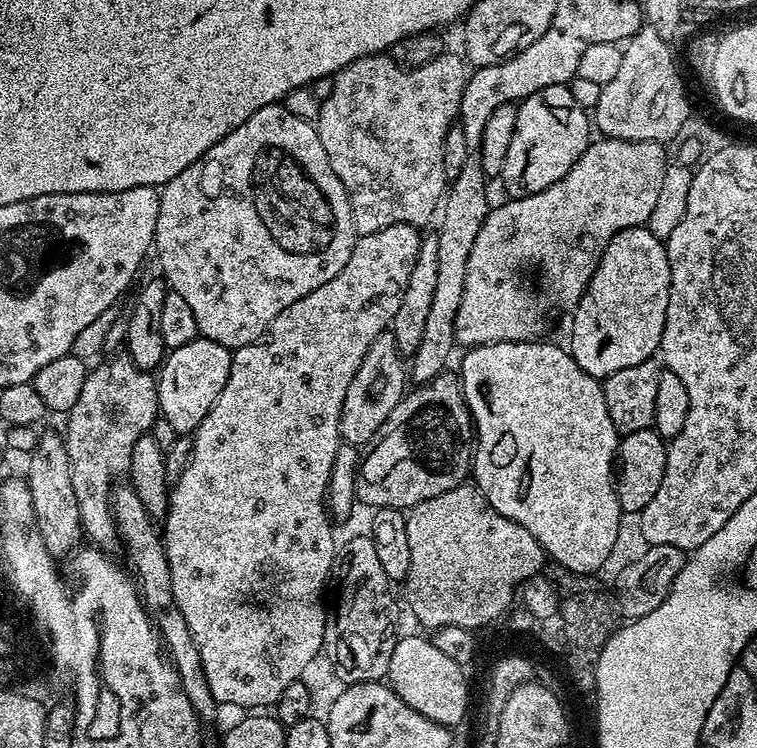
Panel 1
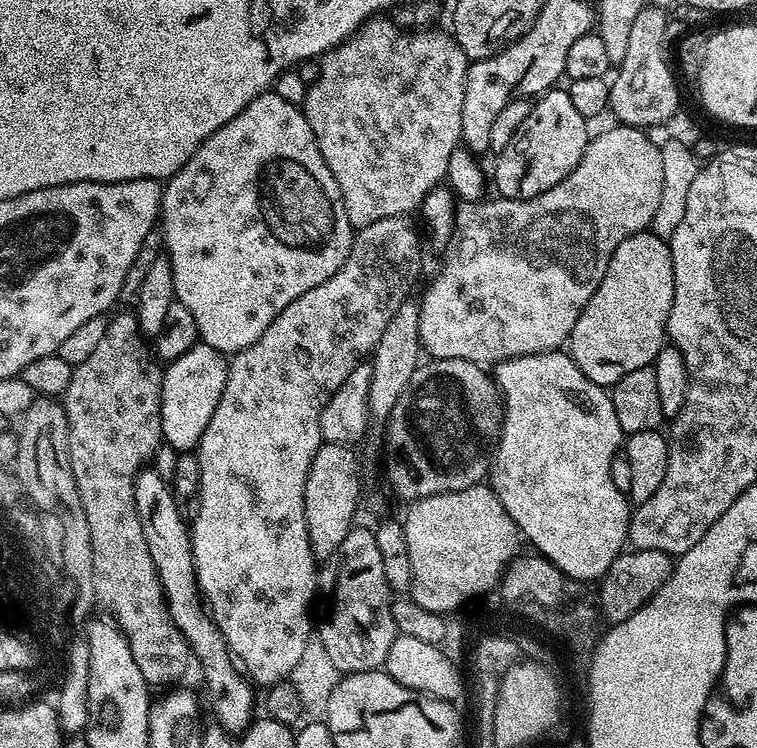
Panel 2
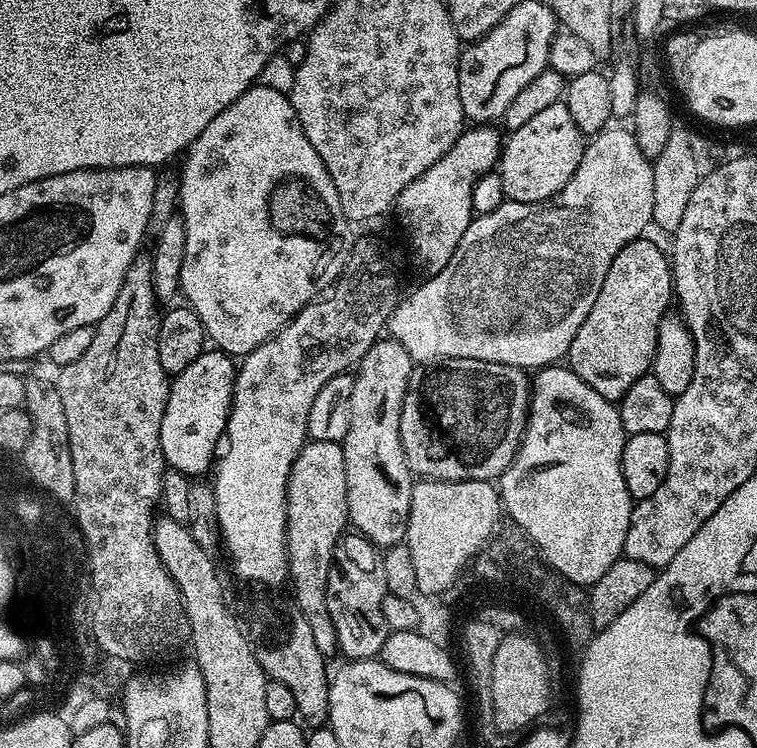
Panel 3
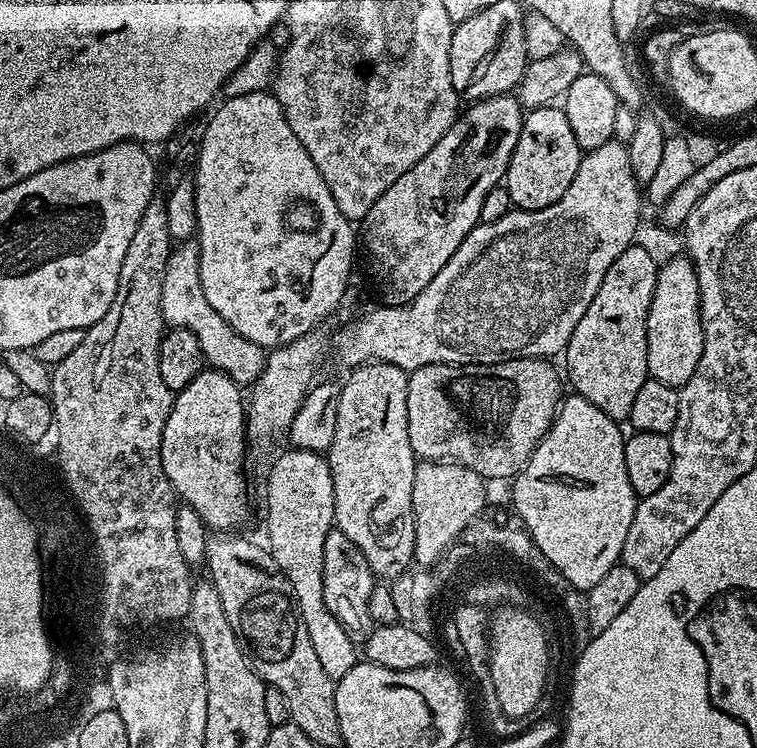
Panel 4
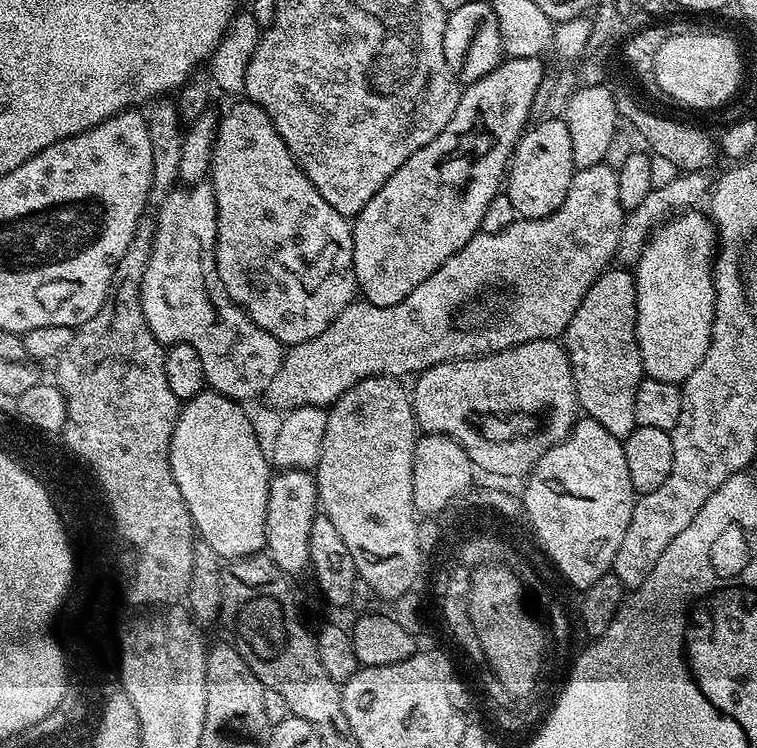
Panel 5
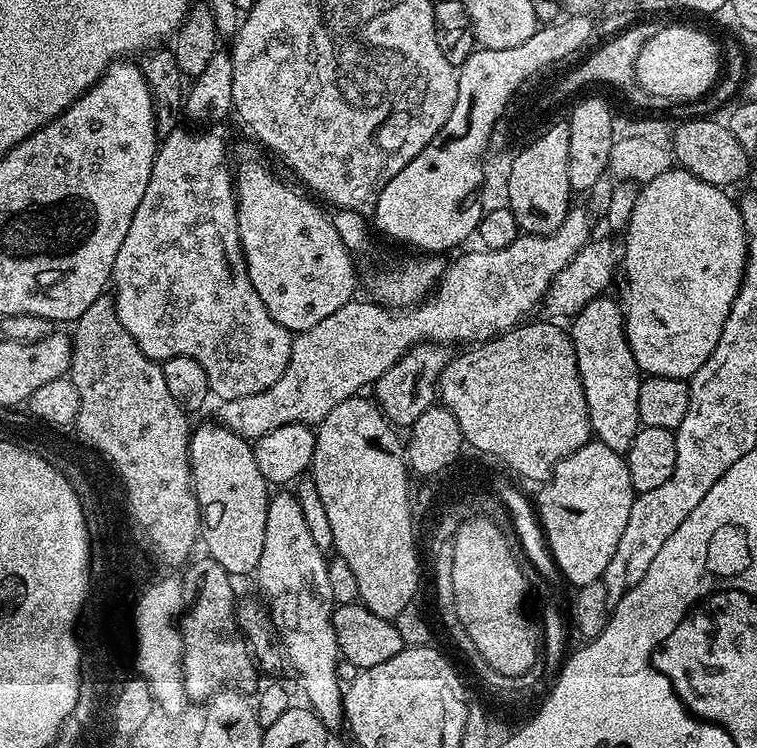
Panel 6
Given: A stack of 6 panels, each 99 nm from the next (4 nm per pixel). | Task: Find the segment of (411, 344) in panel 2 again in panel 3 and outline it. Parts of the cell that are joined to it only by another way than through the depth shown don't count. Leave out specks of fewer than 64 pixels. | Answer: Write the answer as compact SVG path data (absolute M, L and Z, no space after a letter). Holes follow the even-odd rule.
M381 338L374 342L374 346L370 346L370 350L366 350L352 376L354 394L350 394L350 430L346 430L346 438L342 441L345 454L348 519L355 531L370 538L370 542L374 542L381 550L405 543L408 534L414 473L408 468L402 450L400 415L413 367L414 362L410 354L406 354L406 350L397 340Z

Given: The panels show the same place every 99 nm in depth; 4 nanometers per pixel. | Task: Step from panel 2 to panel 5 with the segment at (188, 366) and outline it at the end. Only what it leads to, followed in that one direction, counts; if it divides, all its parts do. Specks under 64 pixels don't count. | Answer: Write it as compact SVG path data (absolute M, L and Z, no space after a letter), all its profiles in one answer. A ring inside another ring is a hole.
M211 390L199 392L195 398L187 401L181 407L180 417L176 420L174 434L170 442L170 470L174 474L174 482L178 482L178 490L182 490L182 498L188 507L188 513L192 516L192 523L199 539L210 546L225 561L241 560L244 556L254 556L263 553L266 548L265 540L267 538L267 500L270 471L270 460L266 455L266 448L260 445L260 440L256 437L256 428L252 425L252 420L243 412L241 405L237 401L226 398L222 394Z

